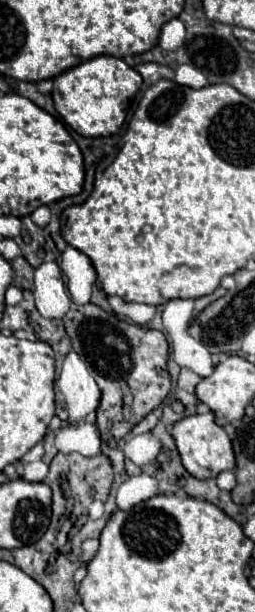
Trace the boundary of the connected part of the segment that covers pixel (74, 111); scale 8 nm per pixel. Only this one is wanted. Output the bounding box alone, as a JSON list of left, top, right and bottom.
[53,56,141,138]

